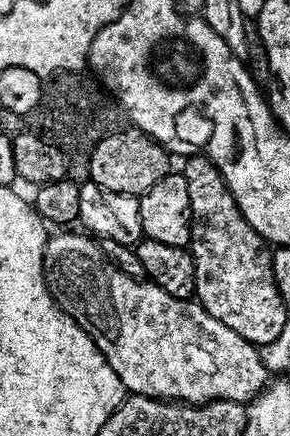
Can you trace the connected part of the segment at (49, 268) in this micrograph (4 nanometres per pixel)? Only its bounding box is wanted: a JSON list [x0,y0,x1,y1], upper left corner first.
[42,234,268,404]

